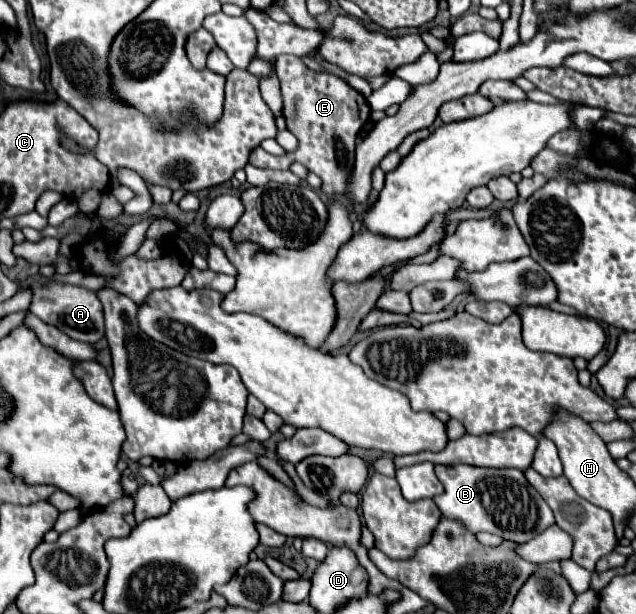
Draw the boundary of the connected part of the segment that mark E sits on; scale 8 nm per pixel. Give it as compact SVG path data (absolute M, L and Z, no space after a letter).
M292 55L277 58L277 77L283 93L283 117L287 121L287 129L299 141L299 147L293 153L279 157L279 169L289 169L293 161L303 163L323 179L321 191L327 197L343 197L355 161L357 135L371 115L367 99L339 77L309 71L301 59Z

